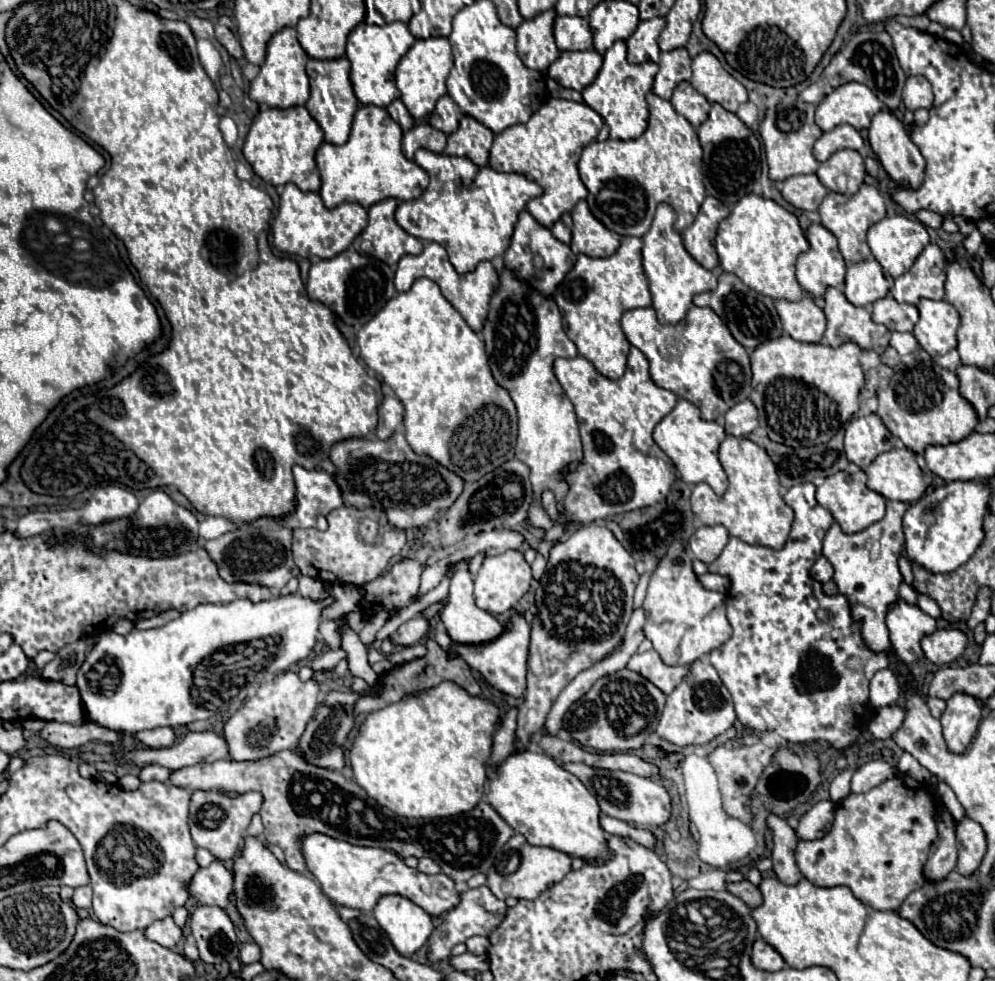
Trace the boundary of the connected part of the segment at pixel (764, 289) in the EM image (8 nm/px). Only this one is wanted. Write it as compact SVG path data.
M757 194L743 196L733 206L731 214L723 222L719 222L719 230L715 236L715 248L717 248L717 254L721 260L721 268L725 272L731 272L737 278L741 278L747 286L751 286L759 294L765 294L773 300L779 300L779 298L801 300L803 298L803 290L795 278L795 260L801 252L805 252L809 248L809 242L797 222L797 216L791 214L789 210L785 210L783 206L779 206L775 200L769 200L769 198L757 196Z

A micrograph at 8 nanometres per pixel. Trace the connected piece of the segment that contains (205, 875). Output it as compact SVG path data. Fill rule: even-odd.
M215 860L211 866L201 868L193 876L189 892L197 902L225 910L233 896L233 880L235 874L231 874L231 870L223 866L223 862Z

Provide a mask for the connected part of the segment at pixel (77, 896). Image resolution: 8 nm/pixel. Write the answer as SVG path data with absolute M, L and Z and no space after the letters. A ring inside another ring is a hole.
M81 886L81 888L75 888L75 894L73 894L73 904L75 908L85 908L85 910L91 910L91 898L93 898L93 890L91 886Z

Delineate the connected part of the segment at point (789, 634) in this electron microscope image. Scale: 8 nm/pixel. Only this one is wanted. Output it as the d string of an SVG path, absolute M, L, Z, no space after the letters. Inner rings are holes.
M803 482L789 488L785 502L793 508L795 520L789 540L781 550L757 544L751 546L739 538L731 538L721 556L709 564L709 572L731 580L727 594L727 620L733 628L729 642L715 648L709 654L709 662L731 692L737 718L743 726L759 732L775 730L789 744L825 740L835 748L845 748L859 736L855 726L857 708L869 702L869 682L877 670L889 666L889 656L887 652L873 652L863 642L861 622L853 620L847 596L827 596L821 590L821 584L809 576L815 558L821 556L823 534L827 534L833 524L831 512L815 500L815 486Z

